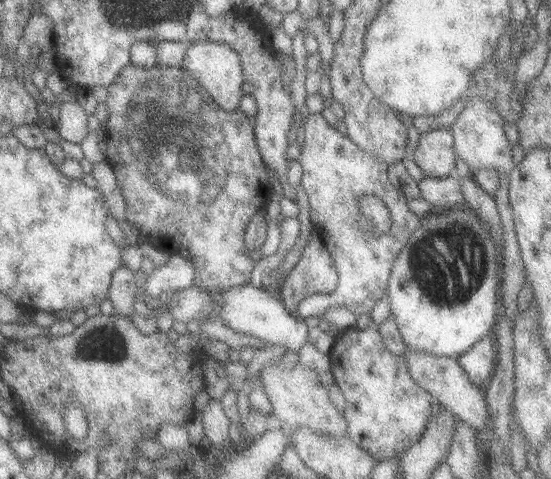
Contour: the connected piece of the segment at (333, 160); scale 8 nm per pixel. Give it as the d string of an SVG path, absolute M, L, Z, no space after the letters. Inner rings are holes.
M319 113L309 114L302 127L303 144L296 158L302 168L299 183L307 196L310 223L328 250L338 279L331 293L312 294L300 300L294 314L300 320L319 319L328 308L343 306L355 317L368 314L375 302L386 295L392 261L419 226L419 217L407 208L406 199L388 181L388 166L380 158L361 152ZM365 195L377 196L386 206L390 227L385 234L365 236L358 227L356 199Z

